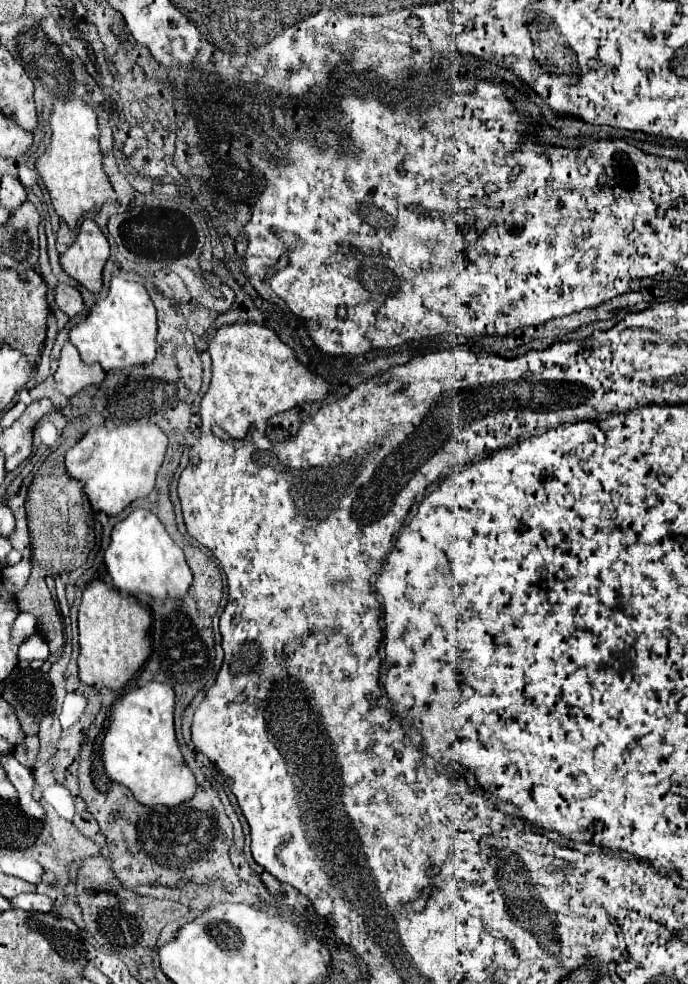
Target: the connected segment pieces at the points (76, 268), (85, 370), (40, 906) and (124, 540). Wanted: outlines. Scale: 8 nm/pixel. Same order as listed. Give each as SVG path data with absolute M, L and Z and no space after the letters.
M86 218L80 226L76 242L60 256L60 264L62 270L70 274L70 278L98 294L102 290L102 270L108 256L110 246L106 236L92 218Z
M70 342L64 344L60 366L54 374L56 388L60 394L64 394L66 398L72 398L74 394L78 394L88 386L98 386L100 382L104 382L104 378L106 378L106 372L98 364L84 364L76 346Z
M20 894L16 898L12 898L12 906L14 908L22 908L22 910L38 910L38 912L54 912L54 902L44 896L44 894Z
M136 508L112 530L112 540L104 552L104 562L112 586L122 594L148 594L152 598L180 598L192 586L192 572L182 548L166 532L164 524L148 510Z

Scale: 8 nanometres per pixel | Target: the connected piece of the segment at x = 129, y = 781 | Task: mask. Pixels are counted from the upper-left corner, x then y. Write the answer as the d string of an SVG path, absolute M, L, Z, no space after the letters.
M148 682L128 690L112 708L112 722L102 744L104 768L110 780L130 788L144 806L178 806L196 792L194 774L184 762L174 736L174 690L168 684Z

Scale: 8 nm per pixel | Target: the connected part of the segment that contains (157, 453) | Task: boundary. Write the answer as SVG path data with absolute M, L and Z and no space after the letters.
M132 424L116 428L92 428L66 452L66 468L72 478L84 484L94 510L118 516L134 500L146 498L154 490L156 474L168 446L166 434L156 424Z

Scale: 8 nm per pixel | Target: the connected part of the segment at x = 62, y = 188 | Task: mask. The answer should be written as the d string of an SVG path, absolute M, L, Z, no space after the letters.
M80 98L58 100L54 104L52 116L52 142L36 160L36 170L42 176L46 190L50 192L52 206L56 214L68 224L68 228L76 228L78 218L90 212L98 212L106 200L114 196L112 184L102 170L102 152L98 148L98 120L96 112L82 102Z

